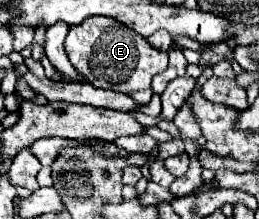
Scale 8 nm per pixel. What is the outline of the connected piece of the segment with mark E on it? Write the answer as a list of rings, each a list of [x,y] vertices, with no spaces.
[[[90,17],[78,27],[70,27],[64,43],[72,65],[86,77],[86,81],[98,89],[110,89],[130,95],[138,105],[146,105],[152,99],[150,81],[162,73],[168,63],[168,53],[154,49],[142,35],[134,35],[130,27],[122,27],[116,19]]]

